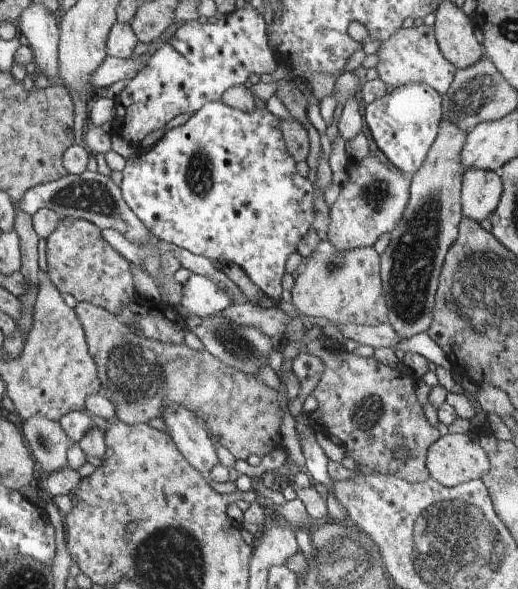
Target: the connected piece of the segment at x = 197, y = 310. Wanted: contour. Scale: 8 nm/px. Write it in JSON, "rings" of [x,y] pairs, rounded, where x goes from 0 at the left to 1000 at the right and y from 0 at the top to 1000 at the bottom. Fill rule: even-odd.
{"rings":[[[369,465],[351,482],[347,514],[336,521],[351,528],[351,542],[357,542],[361,535],[402,540],[444,518],[442,501],[431,489],[386,465]]]}

